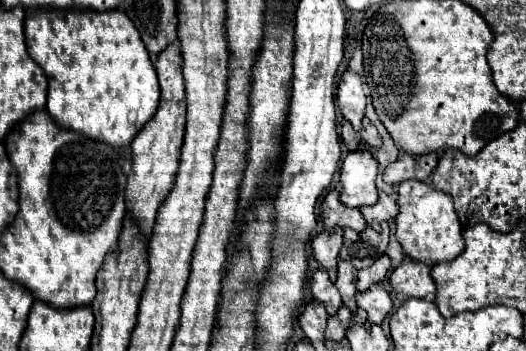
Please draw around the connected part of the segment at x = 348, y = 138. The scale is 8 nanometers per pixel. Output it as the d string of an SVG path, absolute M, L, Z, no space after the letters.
M342 121L342 139L344 139L344 143L346 143L346 147L350 149L350 151L354 151L354 149L358 149L358 137L356 137L356 133L354 133L354 129L352 129L352 125L348 123L348 121Z

